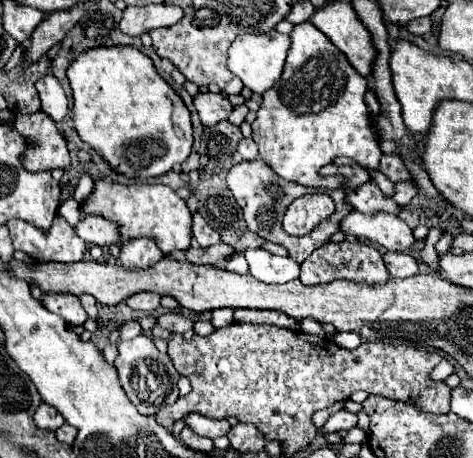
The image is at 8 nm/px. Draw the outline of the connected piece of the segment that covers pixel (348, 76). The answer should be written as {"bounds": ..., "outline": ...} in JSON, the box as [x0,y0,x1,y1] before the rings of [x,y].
{"bounds":[252,22,382,190],"outline":[[[312,22],[296,24],[290,38],[292,48],[288,52],[282,78],[278,84],[274,84],[274,88],[264,92],[264,102],[256,120],[252,122],[252,140],[258,144],[260,158],[270,164],[270,168],[274,168],[274,172],[284,180],[292,180],[314,190],[320,188],[320,168],[340,156],[360,164],[368,172],[370,180],[374,180],[372,172],[378,170],[382,150],[378,130],[374,122],[370,122],[370,114],[364,104],[368,80],[350,68],[346,56]]]}

